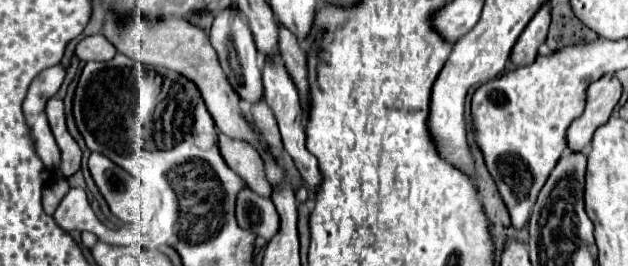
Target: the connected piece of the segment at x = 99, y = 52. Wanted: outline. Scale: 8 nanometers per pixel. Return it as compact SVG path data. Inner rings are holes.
M102 35L84 37L76 45L76 57L80 61L108 61L116 55L116 47Z

